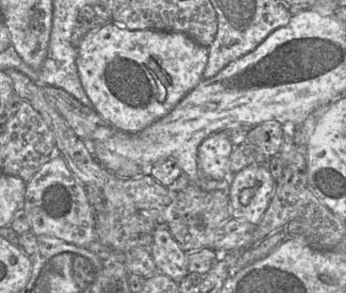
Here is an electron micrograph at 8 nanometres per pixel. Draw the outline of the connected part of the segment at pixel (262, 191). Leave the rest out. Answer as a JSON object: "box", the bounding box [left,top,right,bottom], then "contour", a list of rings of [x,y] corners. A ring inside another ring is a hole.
{"box":[229,165,276,225],"contour":[[[250,165],[235,173],[229,185],[229,201],[231,216],[237,219],[246,220],[257,225],[266,211],[275,190],[276,180],[271,175],[266,165]],[[243,189],[250,189],[252,198],[247,205],[240,203],[240,193]]]}

